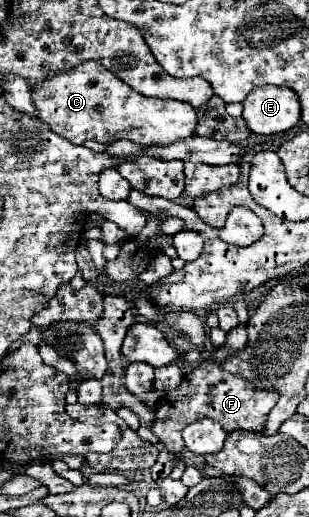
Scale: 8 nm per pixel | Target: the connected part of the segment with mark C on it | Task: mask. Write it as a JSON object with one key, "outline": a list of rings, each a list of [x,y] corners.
{"outline":[[[91,60],[69,72],[49,72],[49,80],[41,84],[41,88],[31,88],[31,92],[39,118],[47,122],[53,132],[73,144],[83,144],[87,140],[97,140],[103,144],[131,140],[143,146],[167,146],[175,140],[193,136],[197,126],[193,106],[179,100],[157,100],[133,92],[121,78]]]}

